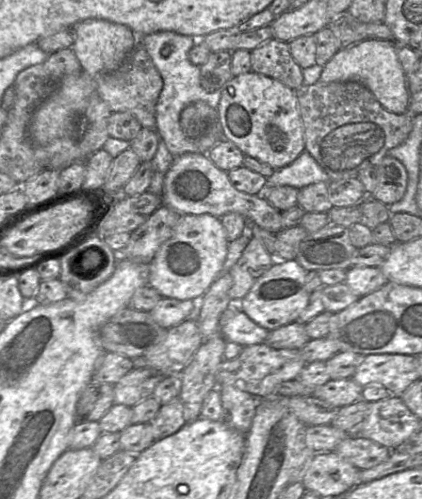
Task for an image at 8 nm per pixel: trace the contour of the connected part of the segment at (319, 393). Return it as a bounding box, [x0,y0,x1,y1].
[312,378,363,407]

